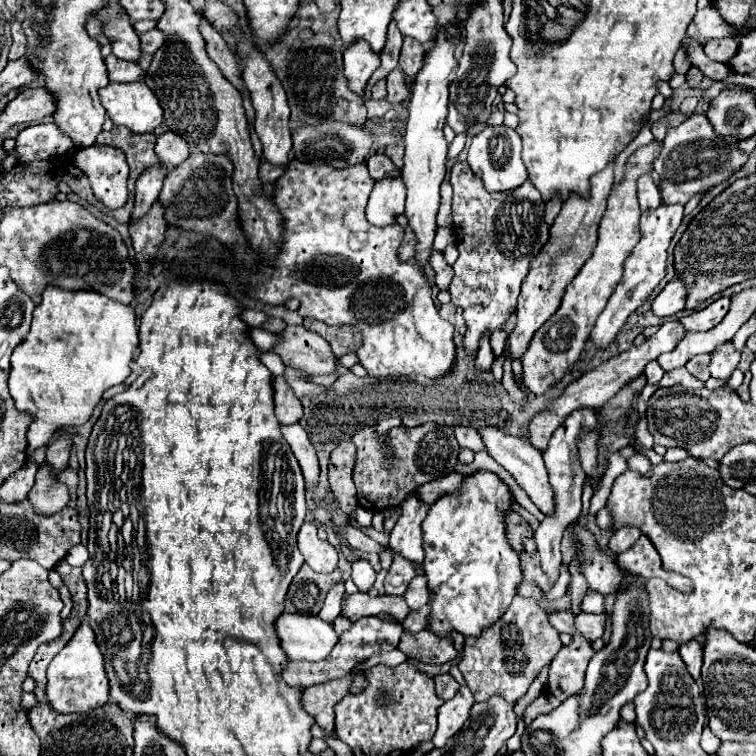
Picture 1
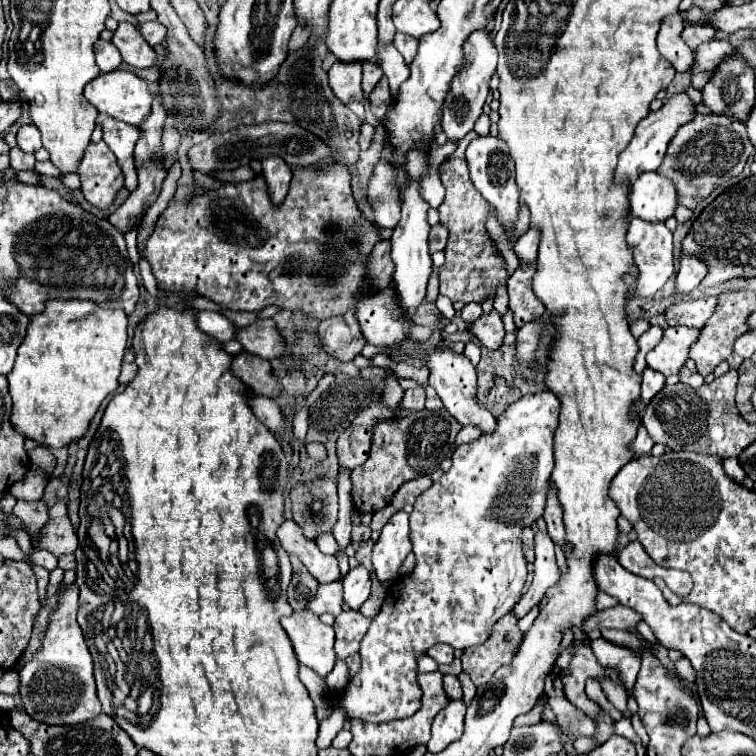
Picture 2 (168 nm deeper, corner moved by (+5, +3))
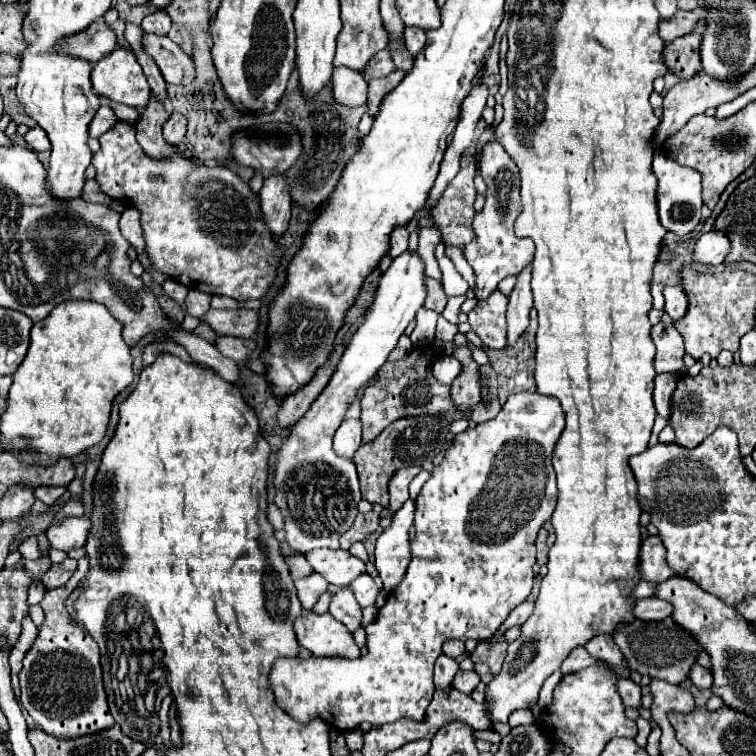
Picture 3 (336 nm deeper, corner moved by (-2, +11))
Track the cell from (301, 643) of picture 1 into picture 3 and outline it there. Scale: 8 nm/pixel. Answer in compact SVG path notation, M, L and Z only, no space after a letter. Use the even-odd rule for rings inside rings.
M303 611L303 615L295 621L295 633L299 645L309 649L315 657L319 655L335 655L357 659L359 647L353 639L353 633L329 613L315 615L311 611Z

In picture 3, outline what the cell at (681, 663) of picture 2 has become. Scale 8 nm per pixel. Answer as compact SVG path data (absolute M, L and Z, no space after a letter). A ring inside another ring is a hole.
M695 665L695 669L691 669L691 683L697 689L711 689L713 675L707 669L703 669L701 665Z

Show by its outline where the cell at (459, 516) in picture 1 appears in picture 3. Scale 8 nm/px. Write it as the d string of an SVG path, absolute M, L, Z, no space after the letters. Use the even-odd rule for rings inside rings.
M521 391L521 393L509 395L509 399L505 401L505 405L501 407L501 411L495 419L479 423L479 425L469 427L463 433L455 435L453 445L447 449L447 455L443 457L443 461L439 465L433 467L431 477L421 487L421 493L415 501L415 537L411 541L411 563L407 567L407 573L405 573L403 581L387 597L385 607L379 609L377 619L371 625L367 625L367 655L361 655L357 659L315 657L315 655L311 655L309 659L281 657L279 661L275 661L271 665L269 683L271 683L271 689L275 693L275 701L289 717L293 717L299 723L309 723L309 721L319 717L325 723L329 723L329 727L333 727L341 733L357 729L363 721L369 721L371 725L383 725L383 723L393 723L393 721L403 719L403 717L409 717L409 719L415 719L415 721L423 719L425 709L427 709L427 705L429 705L429 701L435 693L433 663L441 655L441 645L449 639L459 639L459 641L489 639L499 629L499 625L507 619L507 615L517 605L521 605L531 593L533 565L535 565L535 539L537 539L537 533L543 527L543 523L551 517L551 513L555 509L555 501L557 501L557 485L555 485L555 471L553 471L553 465L551 465L551 457L553 457L555 441L563 433L563 425L565 425L565 417L563 417L563 409L561 409L559 401L555 401L553 397L543 397L539 393Z

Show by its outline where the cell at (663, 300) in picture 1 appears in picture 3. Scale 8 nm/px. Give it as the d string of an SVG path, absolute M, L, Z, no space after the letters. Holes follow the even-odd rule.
M709 231L695 243L695 263L703 267L719 267L731 249L731 241L723 231Z

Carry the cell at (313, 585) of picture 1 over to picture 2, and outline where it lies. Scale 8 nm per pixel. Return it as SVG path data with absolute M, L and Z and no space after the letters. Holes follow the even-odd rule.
M296 557L292 559L292 581L288 585L288 603L292 605L294 611L302 611L308 601L316 595L316 587L320 585L310 573L308 569L304 569L304 565L300 565L300 561L296 561Z

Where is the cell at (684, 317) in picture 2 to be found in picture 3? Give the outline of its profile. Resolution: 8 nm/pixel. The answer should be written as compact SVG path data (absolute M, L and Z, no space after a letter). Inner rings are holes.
M665 287L663 297L665 297L663 311L667 311L671 319L679 321L679 317L683 317L683 313L687 311L687 295L683 293L681 287Z

